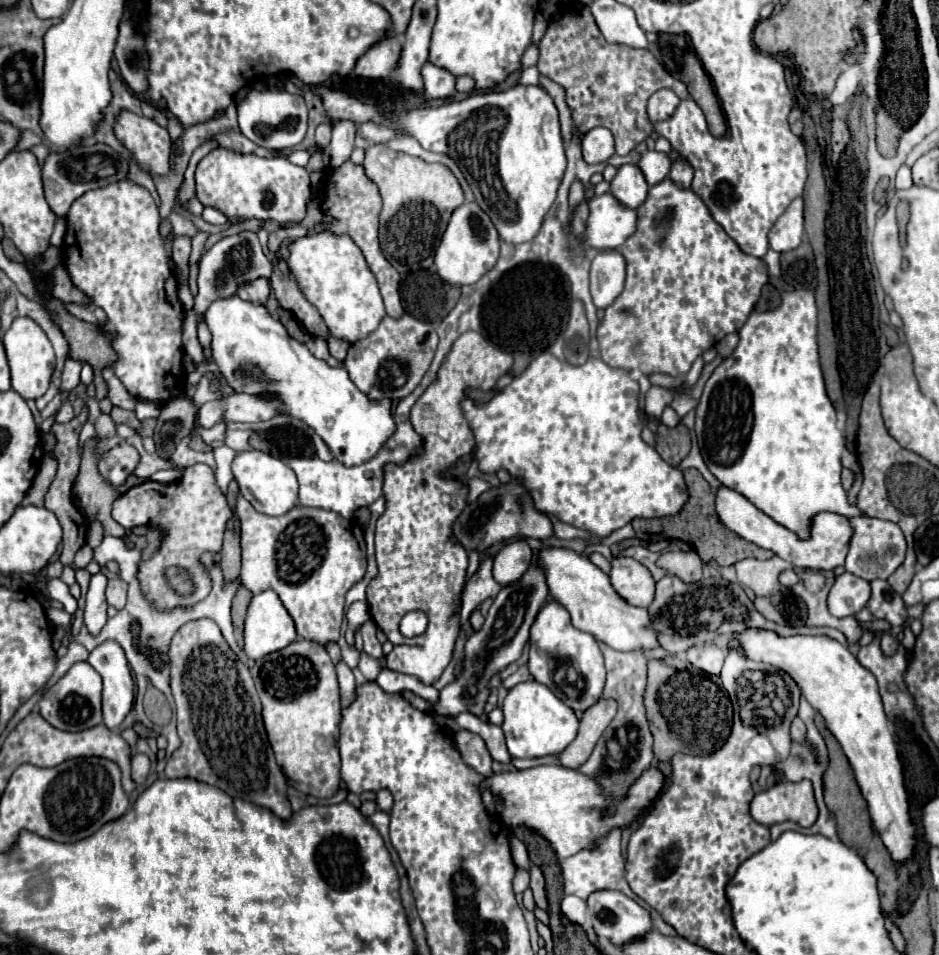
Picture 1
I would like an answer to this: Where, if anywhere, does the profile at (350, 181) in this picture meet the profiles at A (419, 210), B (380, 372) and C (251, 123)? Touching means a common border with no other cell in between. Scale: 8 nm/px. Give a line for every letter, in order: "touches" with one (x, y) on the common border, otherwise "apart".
A: touches (378, 221)
B: touches (394, 318)
C: apart

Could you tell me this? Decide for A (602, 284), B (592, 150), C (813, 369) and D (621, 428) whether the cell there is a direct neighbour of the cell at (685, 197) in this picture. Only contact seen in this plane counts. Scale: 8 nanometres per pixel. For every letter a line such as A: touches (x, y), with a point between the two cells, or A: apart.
A: touches (624, 279)
B: apart
C: touches (746, 320)
D: touches (613, 366)

